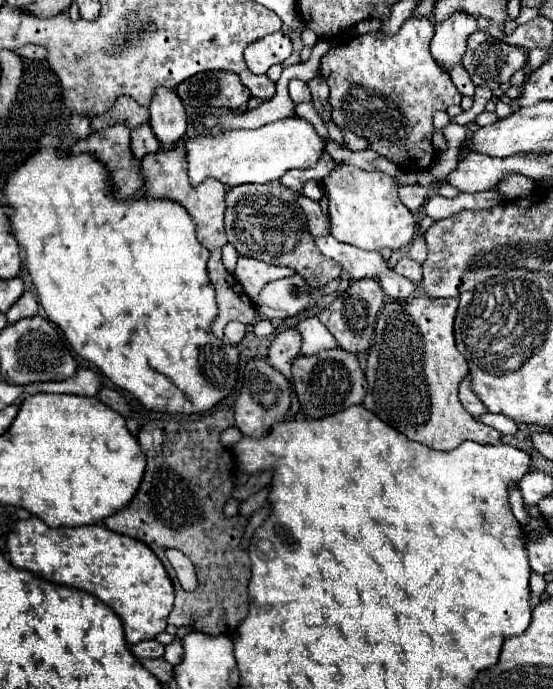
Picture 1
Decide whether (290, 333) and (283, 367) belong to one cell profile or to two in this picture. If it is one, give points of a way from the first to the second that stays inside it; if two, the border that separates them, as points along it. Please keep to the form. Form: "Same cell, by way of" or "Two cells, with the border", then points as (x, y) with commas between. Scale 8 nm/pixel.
Same cell, by way of (275, 351)

